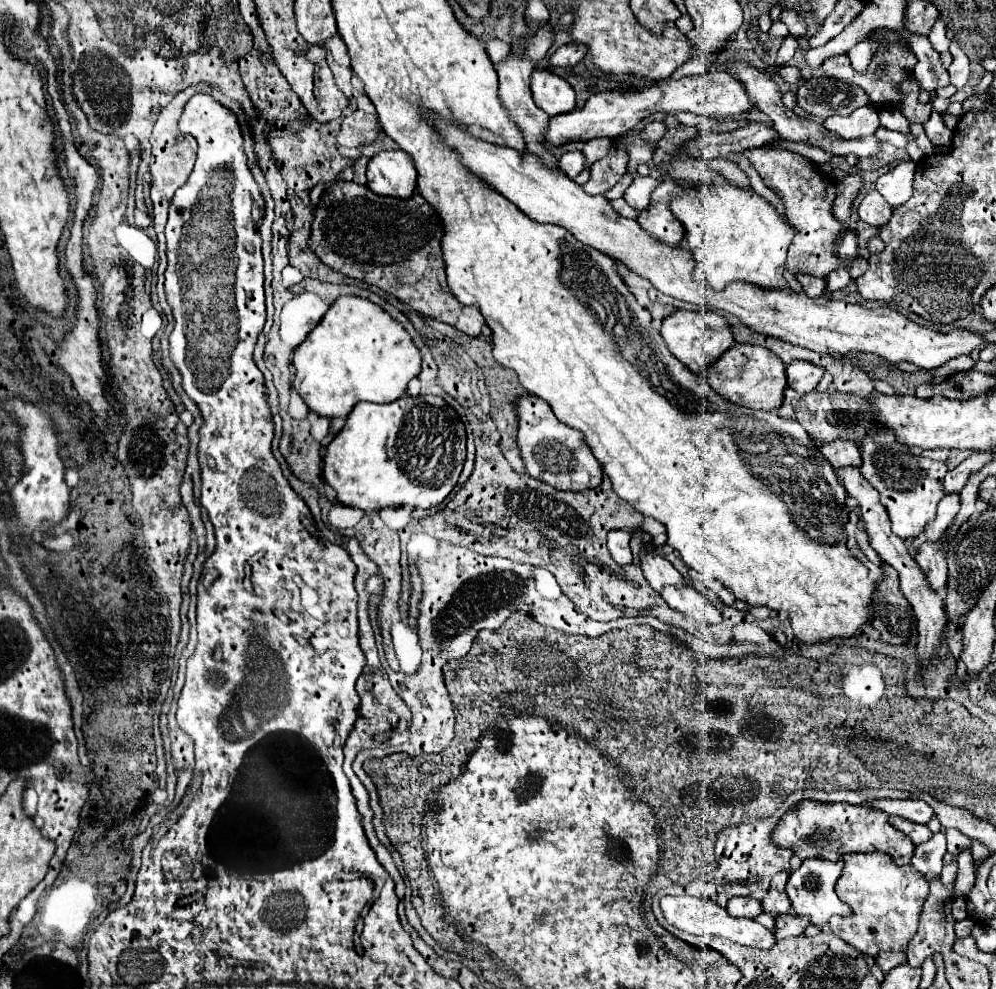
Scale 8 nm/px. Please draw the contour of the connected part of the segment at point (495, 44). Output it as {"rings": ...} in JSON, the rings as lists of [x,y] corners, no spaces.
{"rings":[[[493,39],[493,41],[487,41],[487,53],[489,53],[493,65],[497,67],[505,57],[509,57],[511,49],[509,49],[507,43],[503,43],[503,41],[499,41],[499,39]]]}

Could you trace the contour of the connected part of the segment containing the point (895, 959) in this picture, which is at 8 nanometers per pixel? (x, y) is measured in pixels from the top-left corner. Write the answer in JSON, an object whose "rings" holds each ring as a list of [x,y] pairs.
{"rings":[[[879,953],[877,957],[875,957],[875,963],[887,973],[887,971],[891,971],[893,967],[897,967],[897,965],[901,965],[905,961],[905,953]]]}

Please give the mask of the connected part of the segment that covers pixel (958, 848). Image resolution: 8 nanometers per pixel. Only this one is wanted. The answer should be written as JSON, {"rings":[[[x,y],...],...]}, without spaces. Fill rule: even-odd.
{"rings":[[[947,829],[945,835],[947,835],[947,851],[953,855],[959,855],[965,847],[971,847],[971,839],[965,837],[961,831]]]}

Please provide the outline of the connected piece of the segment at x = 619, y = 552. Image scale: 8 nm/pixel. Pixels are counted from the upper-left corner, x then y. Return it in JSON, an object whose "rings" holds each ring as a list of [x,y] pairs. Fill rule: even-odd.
{"rings":[[[609,531],[607,535],[607,549],[617,565],[629,565],[631,563],[631,549],[629,549],[631,535],[627,531]]]}

